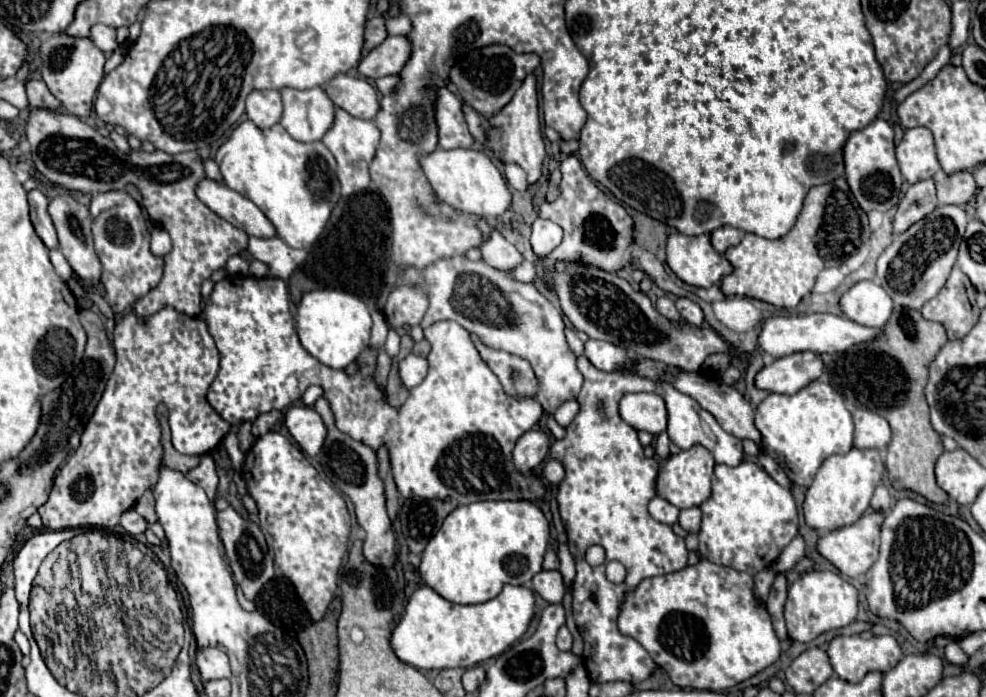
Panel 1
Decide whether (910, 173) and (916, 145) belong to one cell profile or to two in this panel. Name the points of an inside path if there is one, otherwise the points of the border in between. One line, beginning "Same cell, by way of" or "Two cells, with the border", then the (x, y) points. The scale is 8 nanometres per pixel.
Same cell, by way of (913, 157)

